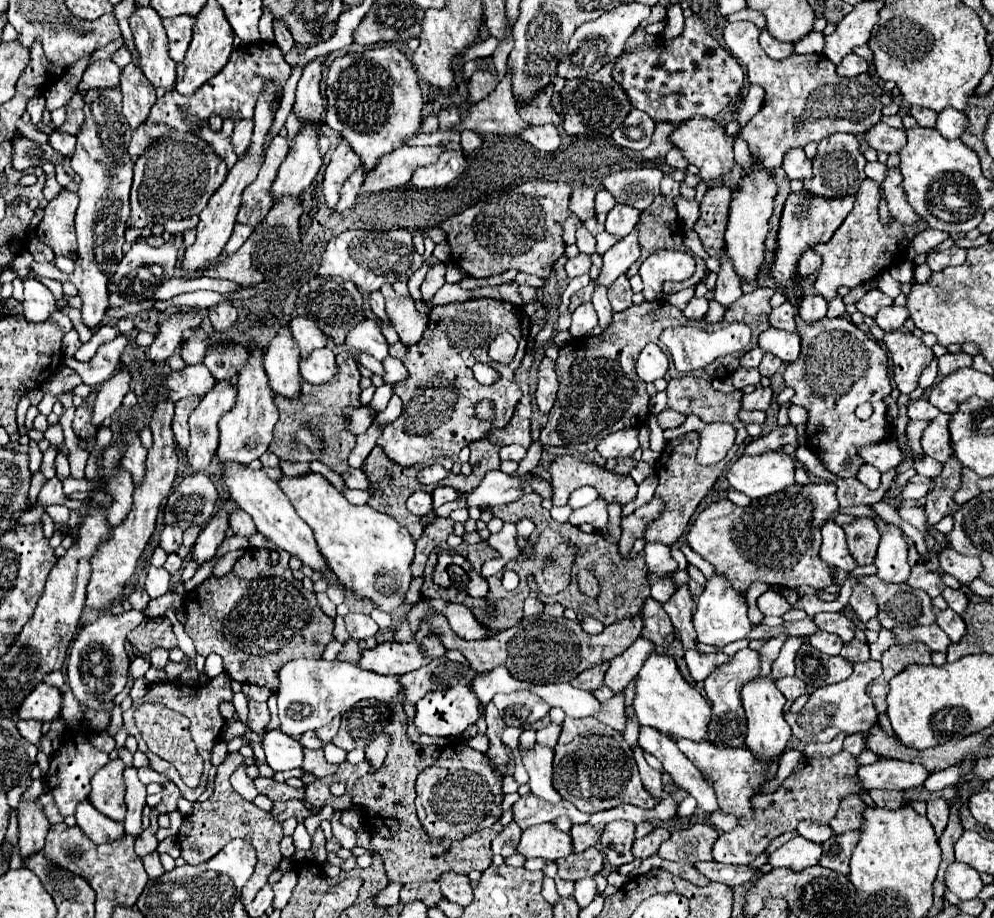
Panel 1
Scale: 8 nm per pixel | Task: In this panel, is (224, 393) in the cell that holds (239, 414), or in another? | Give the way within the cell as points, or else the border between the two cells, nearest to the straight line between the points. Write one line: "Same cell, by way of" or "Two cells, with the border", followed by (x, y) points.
Two cells, with the border (215, 461), (215, 454), (219, 443), (218, 423), (236, 404), (236, 387)

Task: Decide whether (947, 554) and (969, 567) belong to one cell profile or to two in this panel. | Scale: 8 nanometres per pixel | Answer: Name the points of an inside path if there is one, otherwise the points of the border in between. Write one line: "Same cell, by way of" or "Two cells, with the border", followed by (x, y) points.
Same cell, by way of (958, 560)

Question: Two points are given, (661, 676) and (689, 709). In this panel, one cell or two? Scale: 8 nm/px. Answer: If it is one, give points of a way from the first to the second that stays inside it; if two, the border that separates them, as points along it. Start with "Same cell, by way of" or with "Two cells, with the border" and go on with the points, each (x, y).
Same cell, by way of (675, 692)

